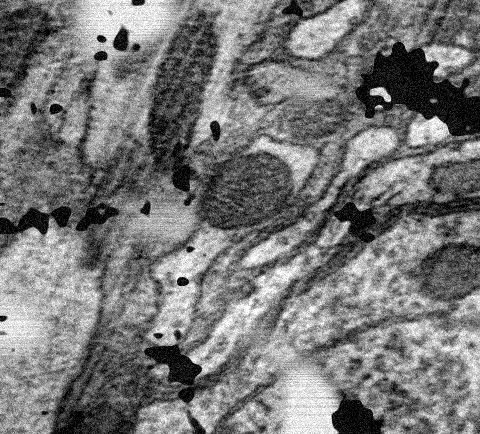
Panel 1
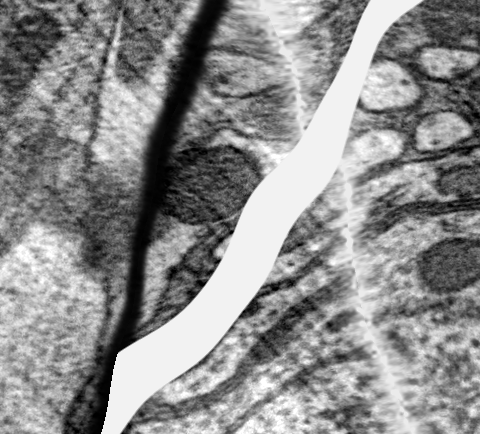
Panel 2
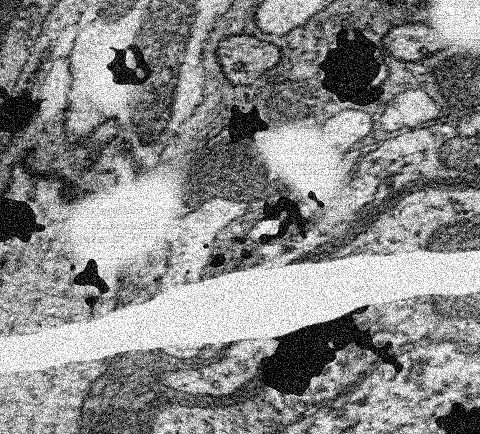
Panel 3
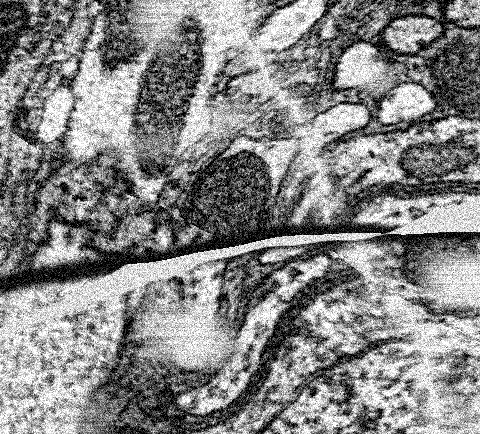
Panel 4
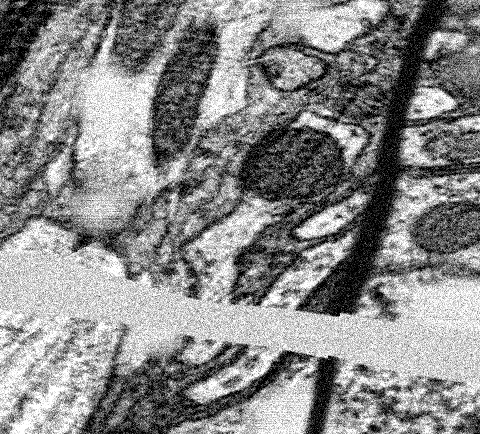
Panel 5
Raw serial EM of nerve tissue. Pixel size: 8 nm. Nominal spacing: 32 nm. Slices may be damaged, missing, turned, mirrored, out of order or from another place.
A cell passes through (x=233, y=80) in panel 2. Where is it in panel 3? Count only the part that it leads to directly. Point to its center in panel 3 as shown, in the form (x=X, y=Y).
(x=241, y=58)

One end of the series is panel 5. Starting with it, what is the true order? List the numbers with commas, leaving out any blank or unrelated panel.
5, 2, 1, 4, 3

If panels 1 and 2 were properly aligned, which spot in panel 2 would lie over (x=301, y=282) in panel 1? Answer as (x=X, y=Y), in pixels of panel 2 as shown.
(x=305, y=302)

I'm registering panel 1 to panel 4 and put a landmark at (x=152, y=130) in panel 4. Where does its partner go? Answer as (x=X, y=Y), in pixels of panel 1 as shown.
(x=168, y=120)

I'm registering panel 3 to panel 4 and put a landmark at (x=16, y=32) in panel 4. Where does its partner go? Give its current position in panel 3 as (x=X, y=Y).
(x=12, y=13)

